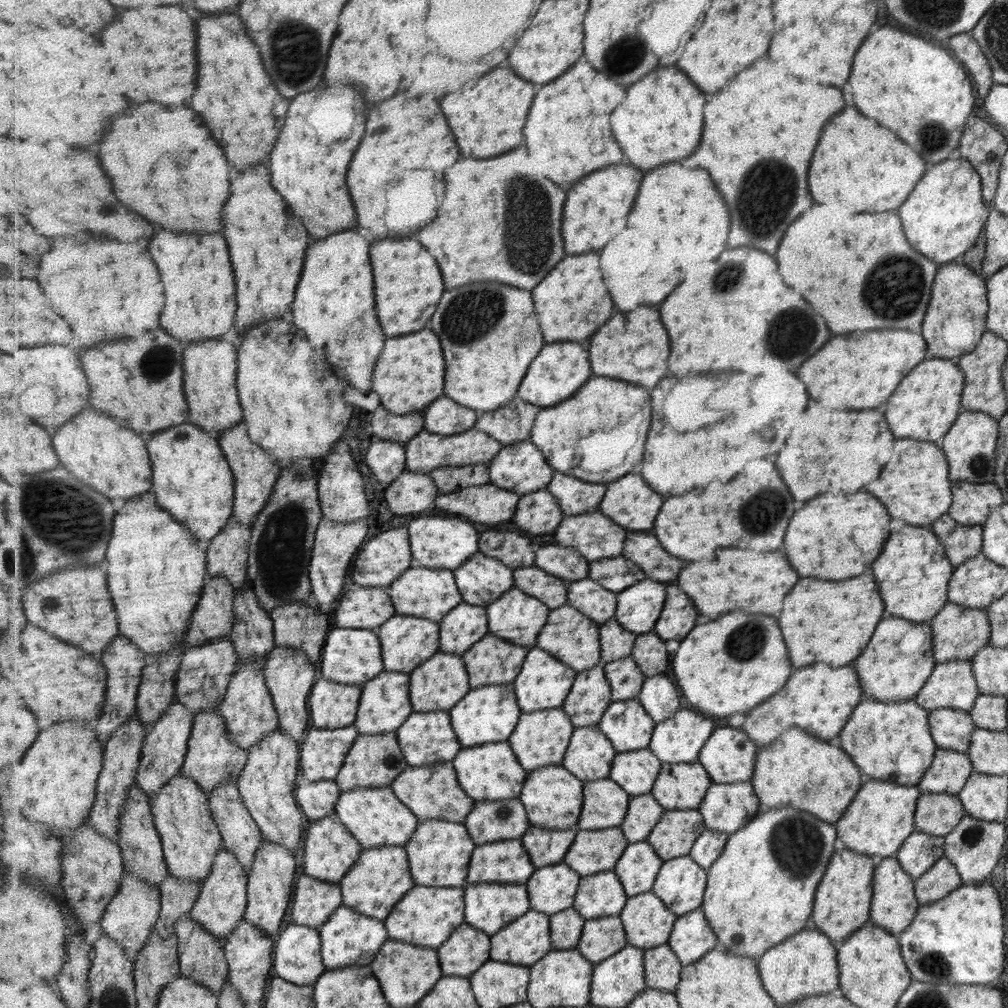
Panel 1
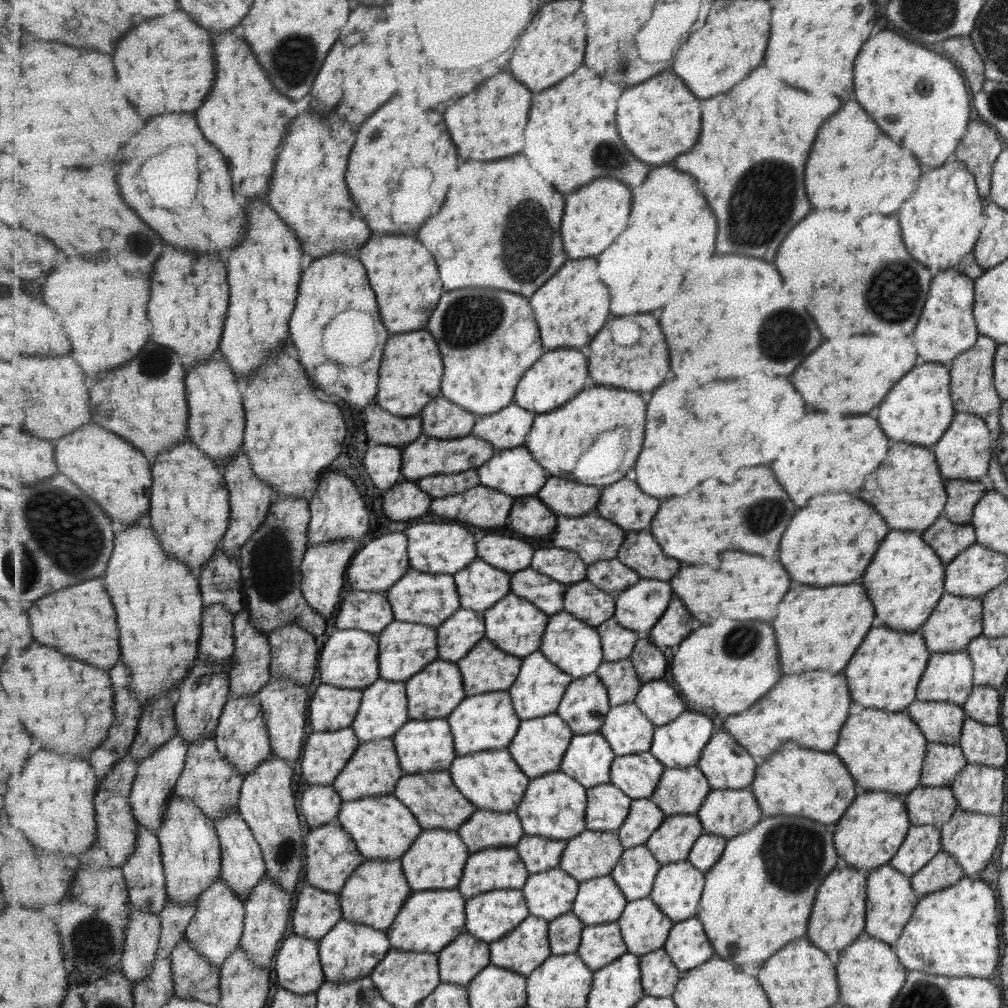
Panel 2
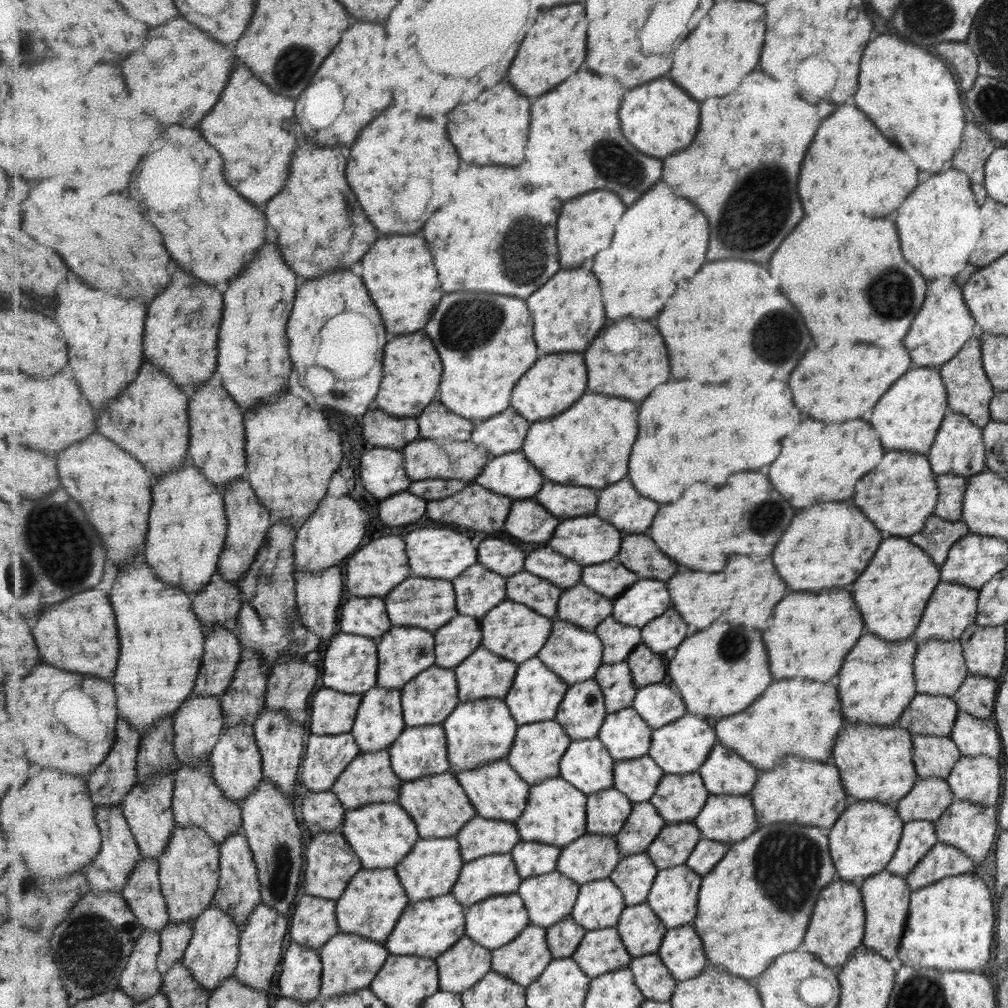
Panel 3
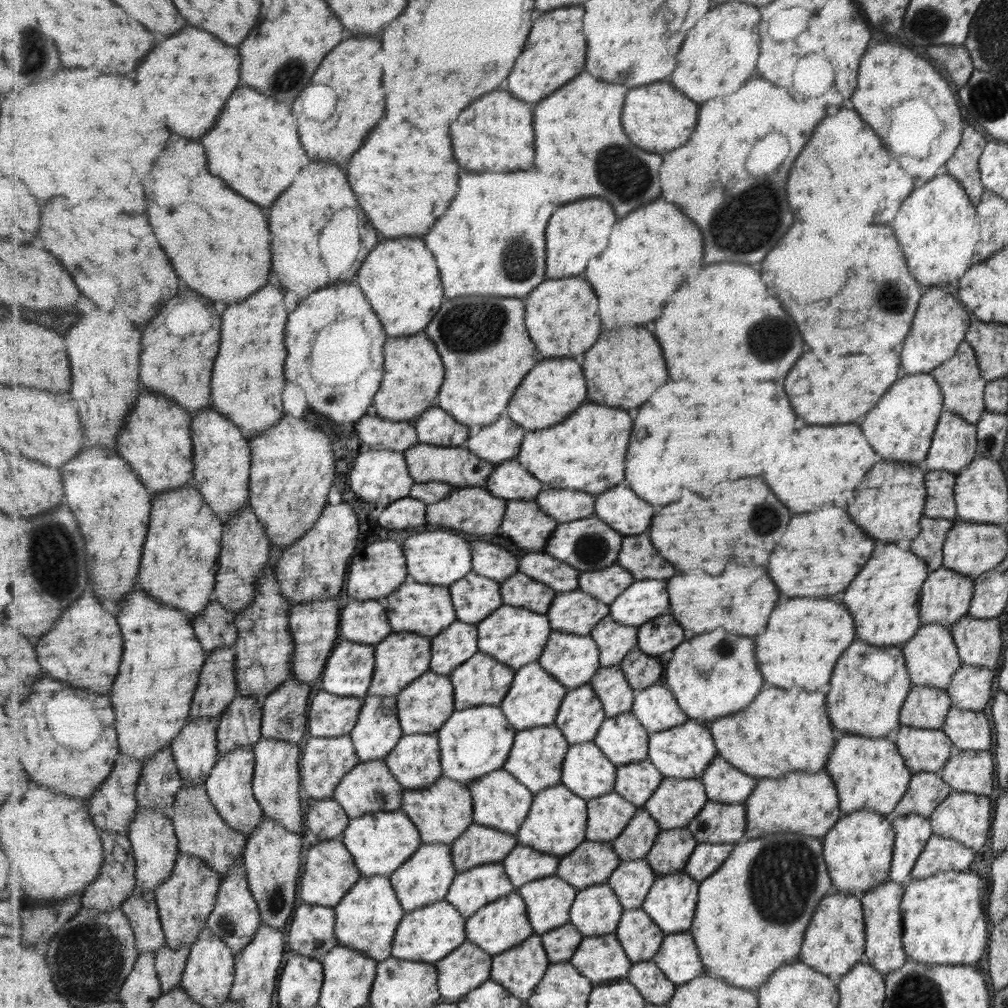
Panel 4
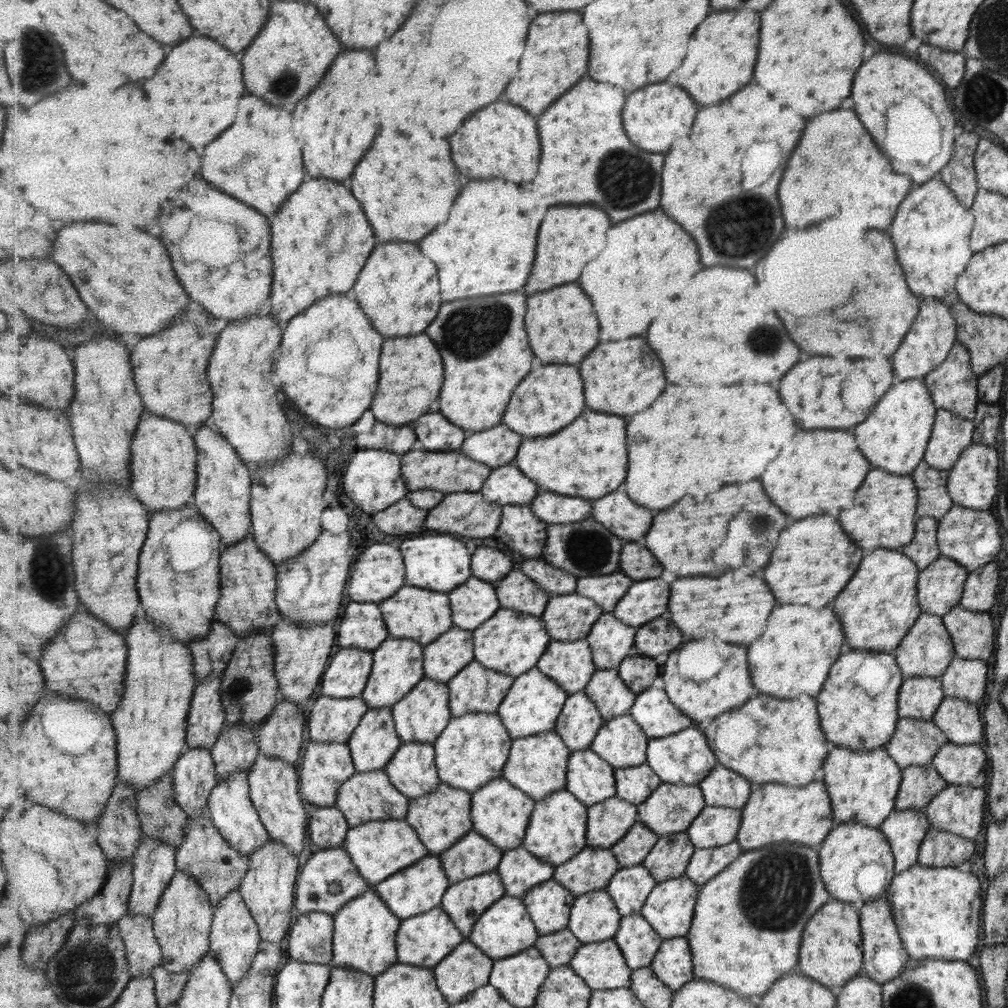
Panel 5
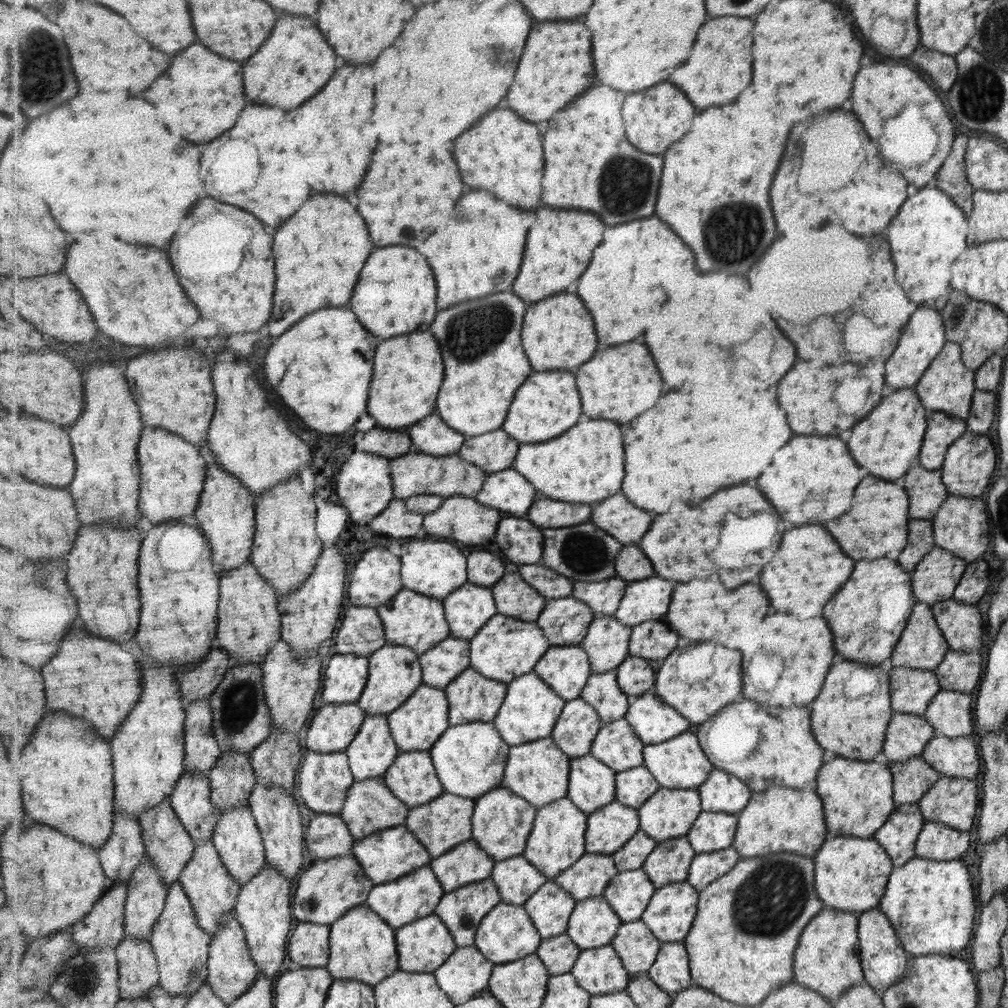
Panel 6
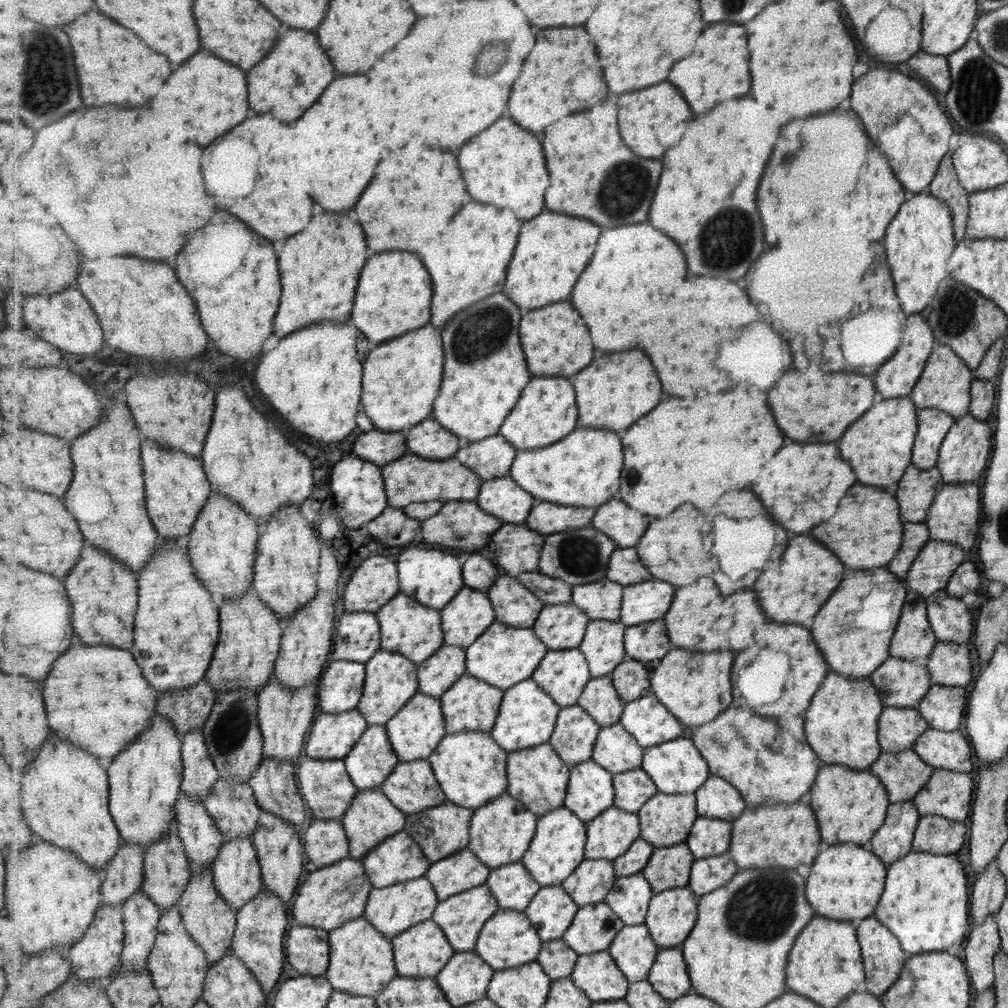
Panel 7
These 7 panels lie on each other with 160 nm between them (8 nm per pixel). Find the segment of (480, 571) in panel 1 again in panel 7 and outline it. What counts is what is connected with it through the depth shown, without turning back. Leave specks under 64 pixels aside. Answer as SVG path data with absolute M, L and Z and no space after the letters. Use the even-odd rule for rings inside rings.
M463 587L447 607L440 609L445 645L468 650L496 622L488 593Z

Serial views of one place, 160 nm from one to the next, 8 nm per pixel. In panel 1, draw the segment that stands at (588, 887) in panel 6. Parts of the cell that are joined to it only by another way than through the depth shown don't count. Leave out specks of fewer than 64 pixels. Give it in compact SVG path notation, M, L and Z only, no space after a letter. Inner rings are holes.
M621 827L601 831L578 829L563 862L576 869L581 877L613 871L629 843Z

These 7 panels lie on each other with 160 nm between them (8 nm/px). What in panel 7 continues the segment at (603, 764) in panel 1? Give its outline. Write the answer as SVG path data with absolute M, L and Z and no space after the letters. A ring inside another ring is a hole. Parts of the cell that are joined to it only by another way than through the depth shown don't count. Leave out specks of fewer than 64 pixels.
M593 760L570 767L568 795L564 804L586 822L616 804L614 774Z

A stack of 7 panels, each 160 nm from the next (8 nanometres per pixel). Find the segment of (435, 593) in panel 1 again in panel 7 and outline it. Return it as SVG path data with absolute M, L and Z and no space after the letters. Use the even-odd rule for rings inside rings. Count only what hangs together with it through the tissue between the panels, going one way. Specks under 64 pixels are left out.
M399 593L376 613L380 621L383 651L400 653L409 660L420 664L436 655L445 645L445 630L441 610L429 608L411 596Z

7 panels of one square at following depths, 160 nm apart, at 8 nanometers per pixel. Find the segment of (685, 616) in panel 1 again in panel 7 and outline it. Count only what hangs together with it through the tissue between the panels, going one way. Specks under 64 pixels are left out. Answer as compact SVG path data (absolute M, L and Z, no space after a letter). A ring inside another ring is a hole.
M665 620L653 624L631 626L625 634L625 649L628 658L655 665L657 658L663 658L671 650Z

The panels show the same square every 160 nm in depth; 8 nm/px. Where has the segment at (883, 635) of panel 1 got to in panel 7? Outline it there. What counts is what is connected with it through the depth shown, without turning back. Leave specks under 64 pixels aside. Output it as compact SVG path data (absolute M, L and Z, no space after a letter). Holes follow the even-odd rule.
M839 673L828 674L804 712L803 728L807 745L825 765L841 764L857 771L867 770L881 752L876 722L883 707L868 677L849 680Z

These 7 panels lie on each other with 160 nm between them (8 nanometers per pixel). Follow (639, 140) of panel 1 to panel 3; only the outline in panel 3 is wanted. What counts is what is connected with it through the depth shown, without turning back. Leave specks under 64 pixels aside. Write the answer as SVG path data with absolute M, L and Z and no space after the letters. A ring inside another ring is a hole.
M667 78L629 90L625 94L621 108L621 124L625 136L629 136L629 142L637 144L641 152L655 158L667 158L687 148L693 142L695 134L699 132L701 124L699 118L701 118L699 102L693 100L683 88L679 88L673 80Z

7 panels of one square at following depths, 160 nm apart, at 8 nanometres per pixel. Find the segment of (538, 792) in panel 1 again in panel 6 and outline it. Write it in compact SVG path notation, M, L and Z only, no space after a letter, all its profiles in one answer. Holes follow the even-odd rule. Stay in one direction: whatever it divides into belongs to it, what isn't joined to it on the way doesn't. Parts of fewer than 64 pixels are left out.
M568 796L540 807L537 813L528 847L522 854L553 881L571 868L586 852L588 813L583 812Z

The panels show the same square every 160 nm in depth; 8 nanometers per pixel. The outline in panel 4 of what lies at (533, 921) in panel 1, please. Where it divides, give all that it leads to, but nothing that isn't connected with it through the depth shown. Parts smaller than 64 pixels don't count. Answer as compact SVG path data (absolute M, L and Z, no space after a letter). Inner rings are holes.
M534 932L524 943L494 956L491 979L527 1003L550 964L542 935Z

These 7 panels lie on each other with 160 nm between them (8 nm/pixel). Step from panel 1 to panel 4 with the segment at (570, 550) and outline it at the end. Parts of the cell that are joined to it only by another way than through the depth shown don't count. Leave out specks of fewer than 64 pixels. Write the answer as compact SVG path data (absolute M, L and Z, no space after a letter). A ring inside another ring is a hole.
M527 552L520 557L521 572L557 588L556 592L569 592L579 588L579 570L566 562L553 558L547 552Z

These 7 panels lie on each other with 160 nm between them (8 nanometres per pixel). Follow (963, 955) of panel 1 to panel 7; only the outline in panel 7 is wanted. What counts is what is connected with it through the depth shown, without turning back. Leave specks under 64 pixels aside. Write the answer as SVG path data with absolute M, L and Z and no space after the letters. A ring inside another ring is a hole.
M908 852L887 865L883 891L871 915L893 932L903 952L914 955L945 951L947 946L960 944L970 928L970 916L965 906L965 873L954 856Z

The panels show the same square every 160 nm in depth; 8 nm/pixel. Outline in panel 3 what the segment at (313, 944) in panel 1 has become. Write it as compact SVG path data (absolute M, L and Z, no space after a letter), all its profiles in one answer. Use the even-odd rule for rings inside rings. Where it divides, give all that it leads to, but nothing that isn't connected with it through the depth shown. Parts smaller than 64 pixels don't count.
M290 942L278 978L280 996L311 1002L320 996L324 964L319 950Z

